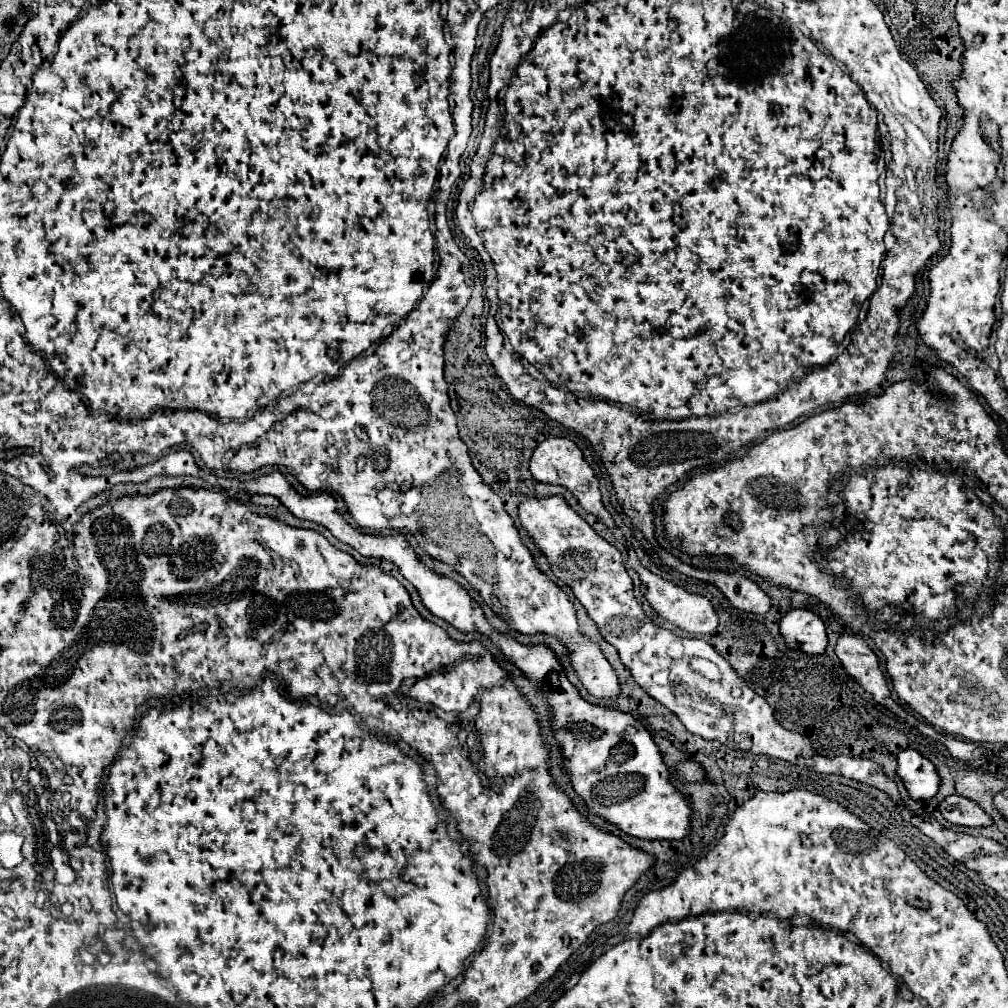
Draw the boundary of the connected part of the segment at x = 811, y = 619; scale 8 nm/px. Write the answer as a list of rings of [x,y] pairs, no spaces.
[[[808,609],[788,611],[780,621],[780,635],[788,649],[798,647],[808,655],[822,655],[828,643],[822,619]]]

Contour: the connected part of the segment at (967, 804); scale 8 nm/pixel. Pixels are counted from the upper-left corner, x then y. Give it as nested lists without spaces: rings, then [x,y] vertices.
[[[960,795],[946,797],[938,805],[938,811],[952,825],[962,825],[962,827],[988,827],[992,823],[992,817],[990,815],[986,815],[974,801],[968,801],[966,797],[960,797]]]

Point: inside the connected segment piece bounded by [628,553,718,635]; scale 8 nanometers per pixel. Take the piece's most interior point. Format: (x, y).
(693, 613)

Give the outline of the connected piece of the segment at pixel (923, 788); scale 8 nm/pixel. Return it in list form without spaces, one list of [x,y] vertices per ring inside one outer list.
[[[906,749],[896,755],[898,777],[902,779],[910,799],[930,799],[940,787],[940,777],[934,765],[922,757],[916,749]]]

